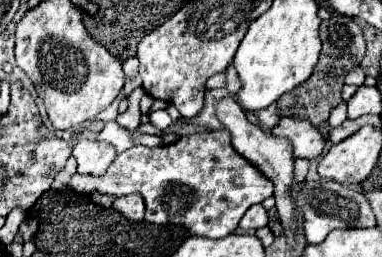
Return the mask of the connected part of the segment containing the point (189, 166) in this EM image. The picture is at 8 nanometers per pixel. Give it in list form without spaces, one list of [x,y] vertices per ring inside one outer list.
[[[210,130],[202,134],[192,134],[192,136],[182,136],[172,144],[164,144],[158,148],[148,148],[148,146],[132,146],[130,150],[118,154],[118,158],[112,162],[108,172],[100,178],[94,176],[80,176],[76,174],[72,178],[72,188],[80,194],[90,194],[90,192],[100,192],[100,194],[110,194],[110,196],[126,196],[132,192],[138,192],[144,202],[146,202],[146,222],[150,224],[180,224],[186,226],[190,234],[206,236],[206,238],[224,238],[232,234],[244,216],[244,212],[266,200],[272,192],[274,186],[272,182],[262,176],[256,166],[252,166],[246,158],[242,158],[230,142],[230,132],[228,130]]]

